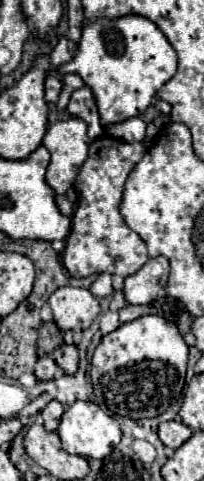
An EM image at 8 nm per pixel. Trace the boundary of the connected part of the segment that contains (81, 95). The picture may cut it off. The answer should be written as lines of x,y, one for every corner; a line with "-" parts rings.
78,88
72,92
72,98
68,102
68,112
72,116
82,118
88,124
88,138
96,140
98,136
102,136
104,128
100,126
100,116
98,116
98,108
92,96
90,88

